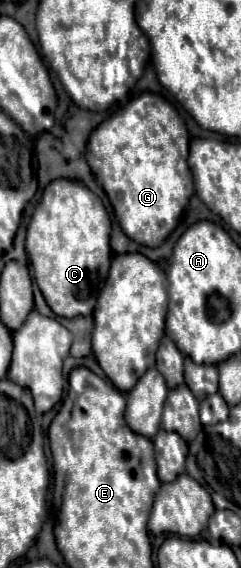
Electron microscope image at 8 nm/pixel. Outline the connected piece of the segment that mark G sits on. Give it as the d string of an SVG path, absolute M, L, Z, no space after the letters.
M142 93L140 97L132 99L124 111L106 119L92 131L86 151L88 165L98 183L104 187L120 227L136 243L158 247L182 219L188 201L194 193L192 173L187 163L189 146L190 135L178 111L164 97L154 93Z

